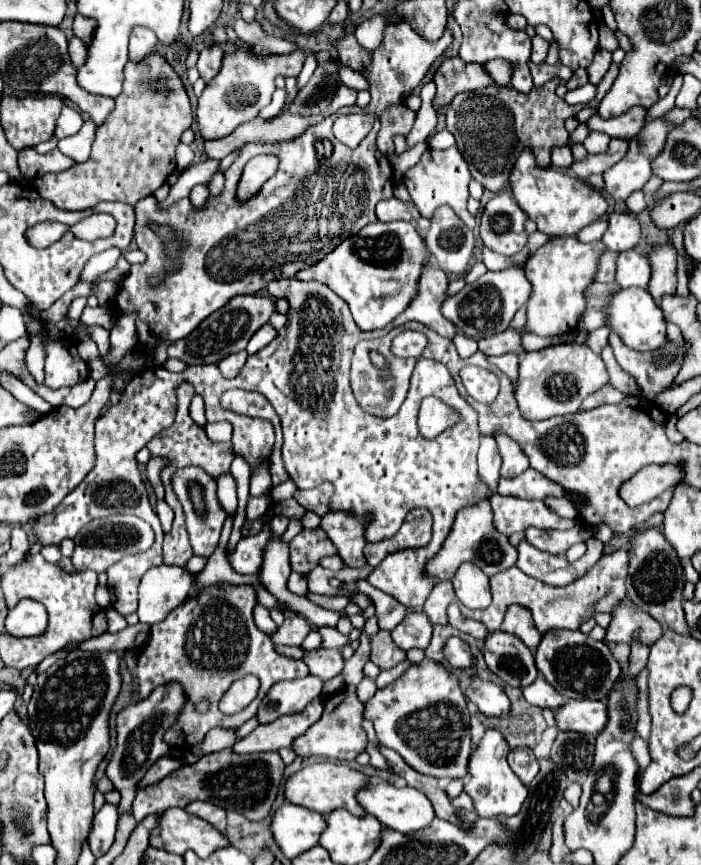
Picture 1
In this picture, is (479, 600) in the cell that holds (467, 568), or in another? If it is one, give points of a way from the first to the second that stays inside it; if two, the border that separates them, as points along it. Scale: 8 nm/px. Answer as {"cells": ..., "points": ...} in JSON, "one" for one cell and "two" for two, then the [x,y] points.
{"cells":"one","points":[[468,585]]}

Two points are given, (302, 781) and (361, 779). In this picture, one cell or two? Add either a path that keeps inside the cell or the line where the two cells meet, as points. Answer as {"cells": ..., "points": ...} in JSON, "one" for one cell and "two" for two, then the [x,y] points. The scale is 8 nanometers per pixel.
{"cells":"one","points":[[330,786]]}

